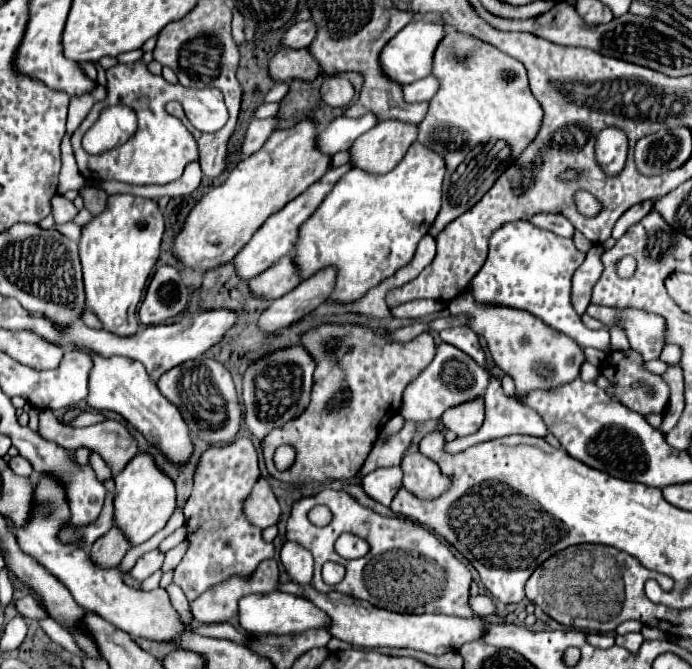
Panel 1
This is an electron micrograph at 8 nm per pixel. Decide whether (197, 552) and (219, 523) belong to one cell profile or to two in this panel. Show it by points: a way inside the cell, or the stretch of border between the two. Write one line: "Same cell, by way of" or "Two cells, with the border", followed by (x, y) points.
Same cell, by way of (209, 538)

